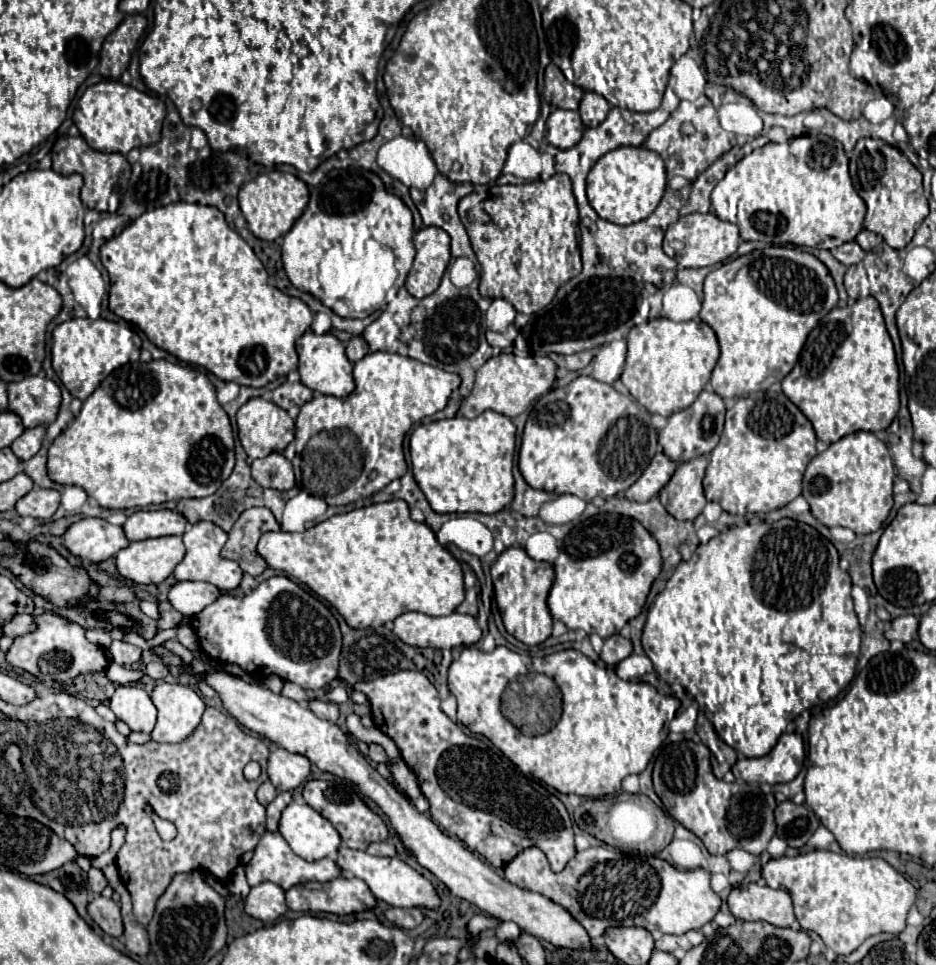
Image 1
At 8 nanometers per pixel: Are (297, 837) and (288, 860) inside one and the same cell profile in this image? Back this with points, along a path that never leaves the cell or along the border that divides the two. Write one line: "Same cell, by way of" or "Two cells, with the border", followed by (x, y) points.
Two cells, with the border (279, 832), (288, 842), (292, 851), (306, 861), (318, 862), (326, 857), (336, 857)

